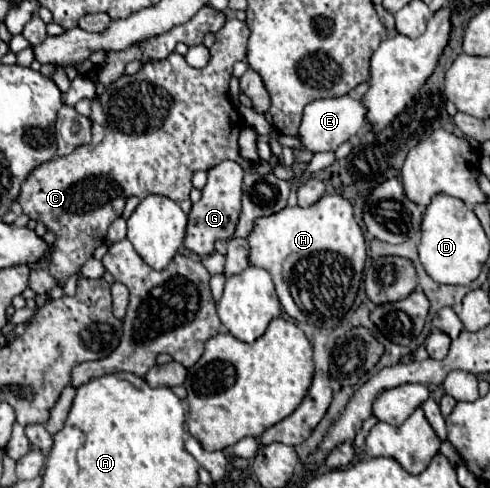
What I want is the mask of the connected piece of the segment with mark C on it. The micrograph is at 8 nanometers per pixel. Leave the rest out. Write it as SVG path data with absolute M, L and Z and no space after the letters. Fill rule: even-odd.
M229 17L227 23L215 33L211 59L203 69L195 69L185 61L183 55L171 53L163 61L145 63L135 75L119 77L101 97L93 99L89 115L93 131L91 143L77 147L65 157L53 157L27 177L27 181L21 185L19 203L31 219L41 221L57 235L49 271L59 285L63 285L69 275L75 275L91 257L95 247L103 243L107 227L121 217L129 197L143 199L151 193L157 193L167 195L173 201L185 201L193 189L191 177L195 171L207 171L225 159L241 161L237 137L243 121L237 113L237 107L229 99L229 81L233 65L247 57L247 41L249 27L243 21Z

